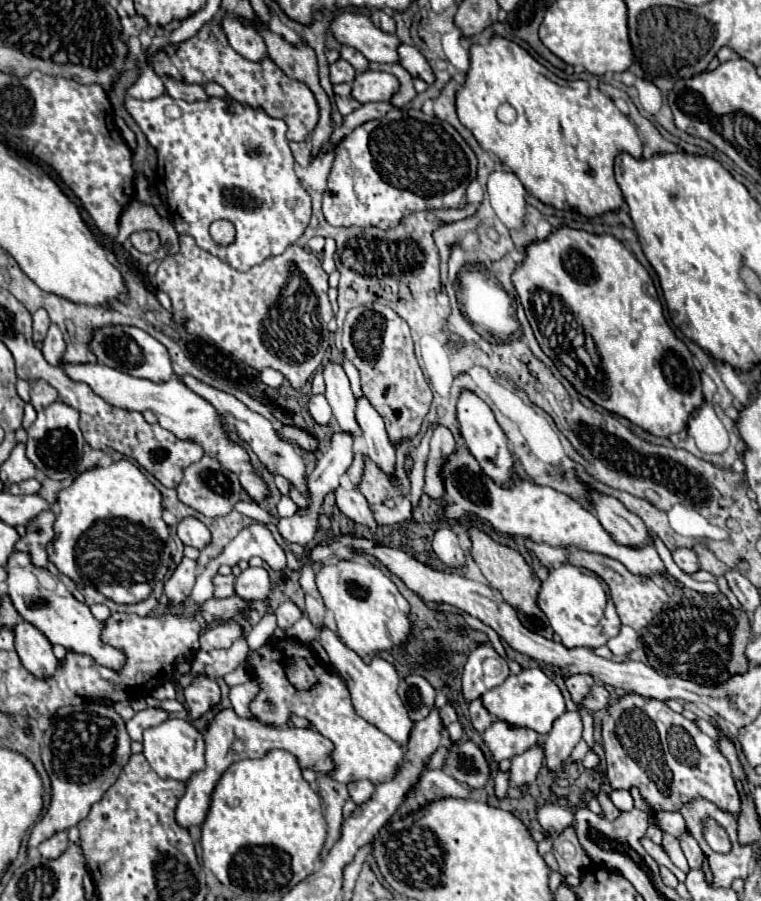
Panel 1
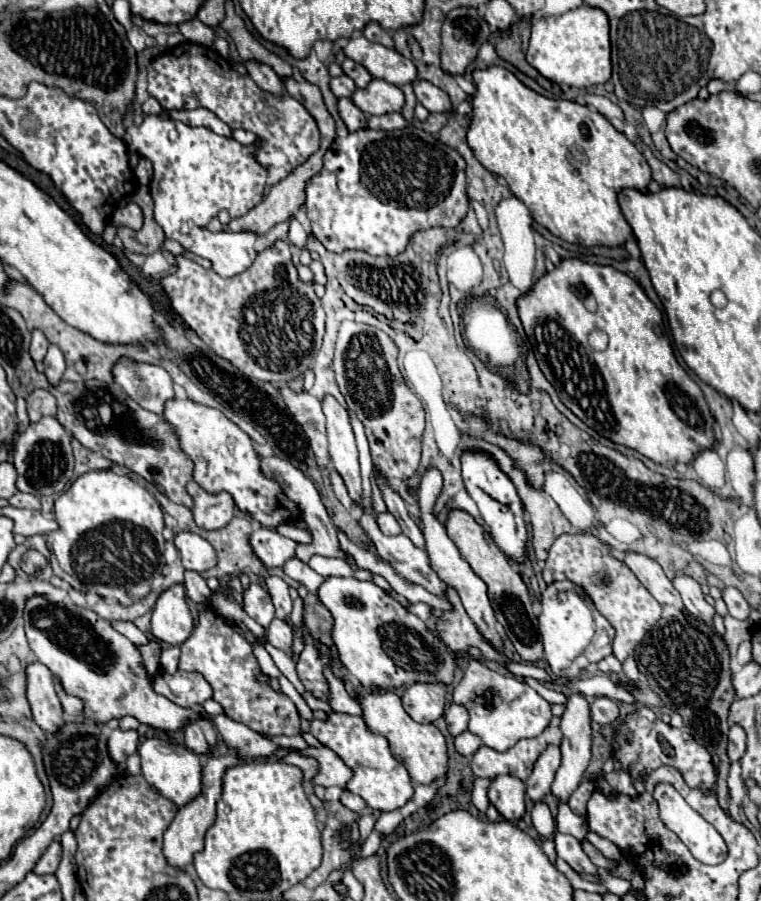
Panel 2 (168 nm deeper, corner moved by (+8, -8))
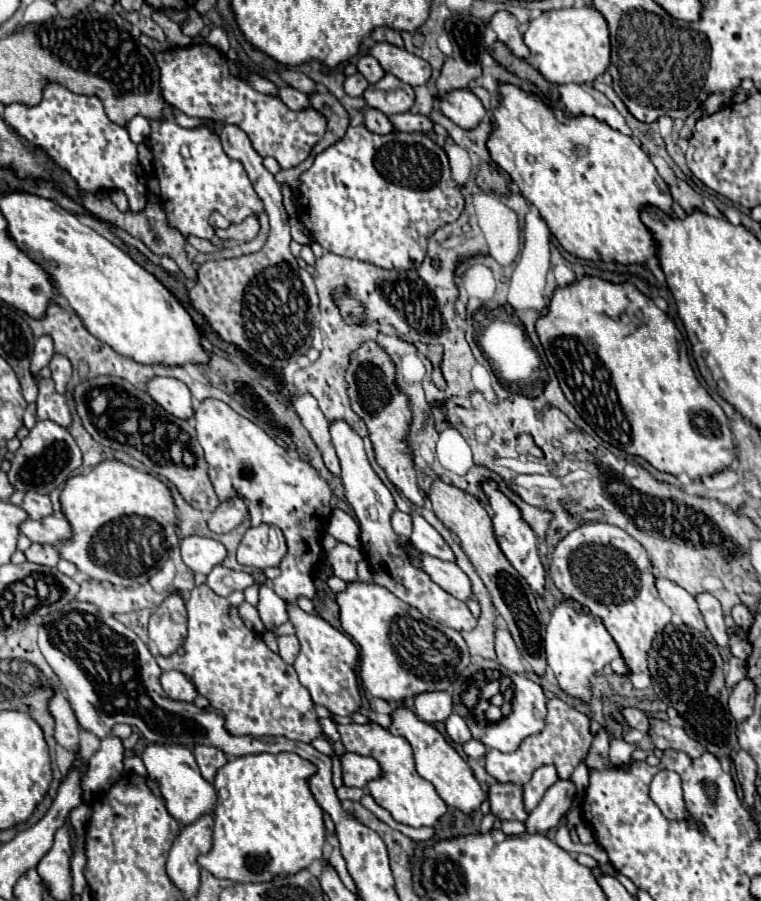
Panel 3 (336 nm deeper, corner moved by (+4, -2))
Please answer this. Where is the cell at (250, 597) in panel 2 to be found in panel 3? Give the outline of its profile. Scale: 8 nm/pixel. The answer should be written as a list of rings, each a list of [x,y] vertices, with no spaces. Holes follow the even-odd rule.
[[[267,585],[259,587],[259,605],[257,605],[259,617],[265,623],[265,627],[271,631],[283,623],[289,621],[289,613],[287,613],[287,603],[275,595],[273,589],[269,589]]]

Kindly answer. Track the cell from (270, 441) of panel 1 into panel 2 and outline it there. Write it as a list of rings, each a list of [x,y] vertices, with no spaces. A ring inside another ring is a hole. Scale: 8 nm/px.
[[[261,455],[261,471],[267,479],[277,479],[277,483],[283,487],[285,491],[285,497],[293,503],[297,503],[299,511],[301,511],[301,517],[303,521],[307,523],[307,527],[311,529],[311,535],[313,535],[313,541],[305,547],[297,547],[297,557],[301,561],[307,561],[311,555],[327,555],[327,557],[341,557],[343,559],[343,553],[339,551],[339,539],[337,539],[337,529],[333,527],[329,515],[327,515],[327,509],[325,505],[321,503],[319,499],[319,493],[315,489],[315,485],[303,475],[301,469],[293,467],[287,459],[281,459],[281,457],[263,457]]]

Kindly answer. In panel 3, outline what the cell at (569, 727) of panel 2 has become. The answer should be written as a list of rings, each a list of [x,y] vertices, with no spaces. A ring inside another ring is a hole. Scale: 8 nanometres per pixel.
[[[571,779],[569,781],[557,781],[545,793],[539,807],[525,821],[525,831],[527,833],[545,833],[545,831],[557,827],[559,819],[571,807],[573,795],[575,795],[575,785]]]

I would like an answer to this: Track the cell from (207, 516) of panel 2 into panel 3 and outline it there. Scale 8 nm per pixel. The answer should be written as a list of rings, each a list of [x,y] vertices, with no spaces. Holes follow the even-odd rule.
[[[233,497],[229,501],[223,501],[209,517],[209,529],[217,535],[229,533],[233,531],[237,525],[243,523],[243,519],[247,517],[247,509],[245,503],[239,497]]]

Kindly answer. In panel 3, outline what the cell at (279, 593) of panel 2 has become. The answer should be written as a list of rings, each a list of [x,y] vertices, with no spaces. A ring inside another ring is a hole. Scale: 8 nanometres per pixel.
[[[297,603],[287,605],[291,623],[297,629],[297,639],[301,641],[301,653],[293,663],[299,681],[309,689],[317,705],[327,707],[333,715],[353,715],[361,709],[361,693],[357,683],[357,663],[359,651],[355,643],[341,631],[337,631],[323,617],[313,617],[305,613]]]

